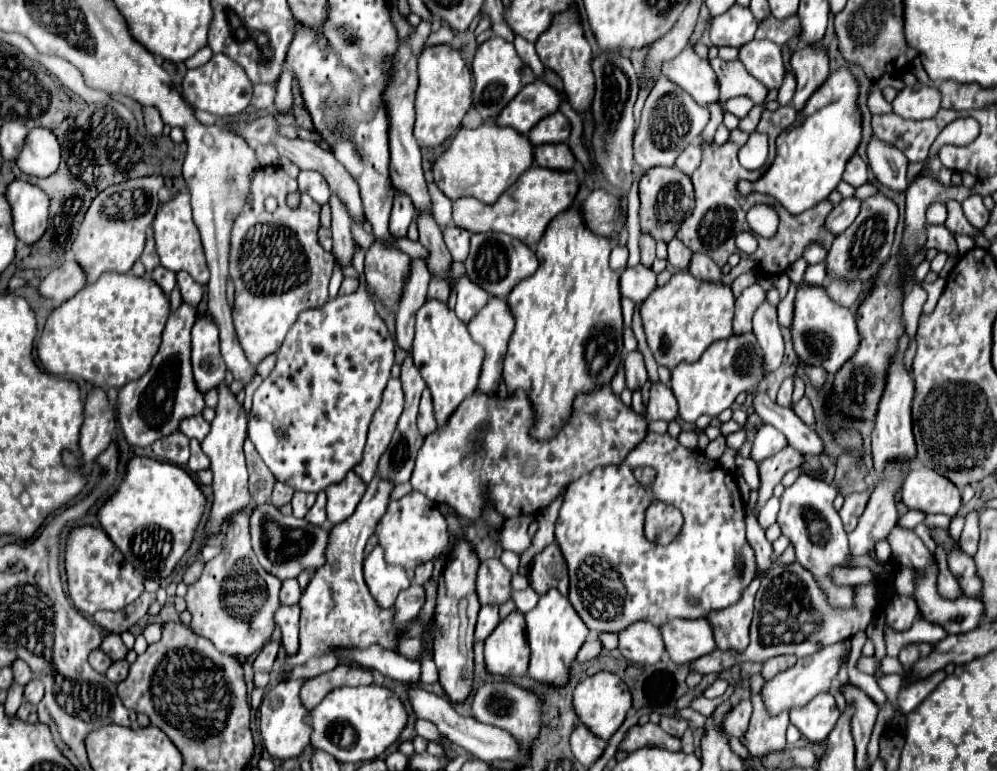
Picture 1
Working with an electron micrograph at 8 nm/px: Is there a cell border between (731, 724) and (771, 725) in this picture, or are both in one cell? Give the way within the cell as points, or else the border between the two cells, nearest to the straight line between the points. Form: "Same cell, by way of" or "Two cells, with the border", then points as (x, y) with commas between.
Two cells, with the border (741, 739), (744, 737), (744, 734), (746, 734), (746, 732), (748, 731), (751, 715), (753, 712), (753, 706), (750, 700)

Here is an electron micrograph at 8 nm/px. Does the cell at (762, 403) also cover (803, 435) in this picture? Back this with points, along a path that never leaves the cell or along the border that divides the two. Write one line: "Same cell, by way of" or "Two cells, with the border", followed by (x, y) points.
Same cell, by way of (780, 424)

